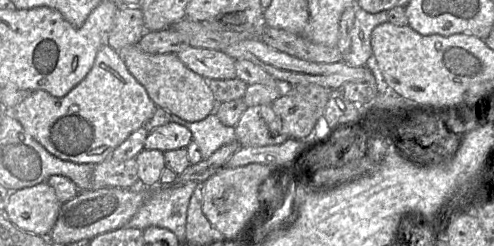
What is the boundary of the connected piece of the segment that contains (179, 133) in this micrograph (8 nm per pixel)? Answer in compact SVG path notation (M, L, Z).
M169 122L149 132L144 148L167 152L180 148L187 148L193 140L191 131L175 122Z

